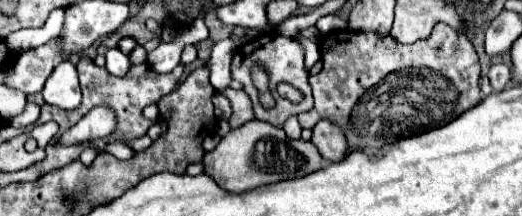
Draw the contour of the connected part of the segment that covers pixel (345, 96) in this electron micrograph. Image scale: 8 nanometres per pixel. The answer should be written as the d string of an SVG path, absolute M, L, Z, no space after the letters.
M437 23L431 37L411 45L403 45L387 35L377 33L355 33L355 31L335 31L321 39L323 69L319 75L311 75L309 83L313 89L315 105L307 113L299 113L297 119L301 127L313 129L319 119L329 119L337 123L349 141L351 149L379 149L387 143L395 143L403 137L413 137L423 131L443 127L457 119L467 109L481 101L479 89L479 59L469 43L469 39L449 27L447 23Z

